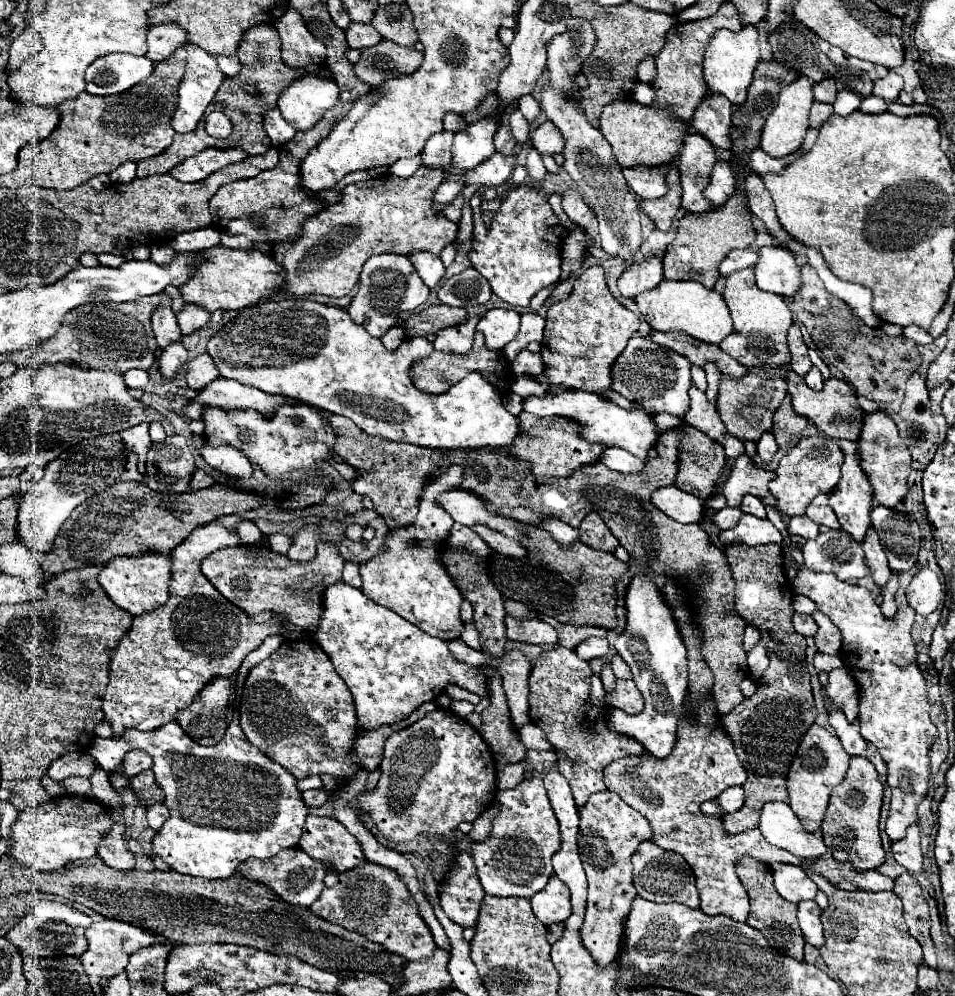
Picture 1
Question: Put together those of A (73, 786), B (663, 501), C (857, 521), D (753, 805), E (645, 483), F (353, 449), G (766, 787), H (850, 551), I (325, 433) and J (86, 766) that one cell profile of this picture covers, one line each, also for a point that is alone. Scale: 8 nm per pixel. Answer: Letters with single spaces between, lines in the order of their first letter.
A
B
C
D G
E
F
H
I
J

